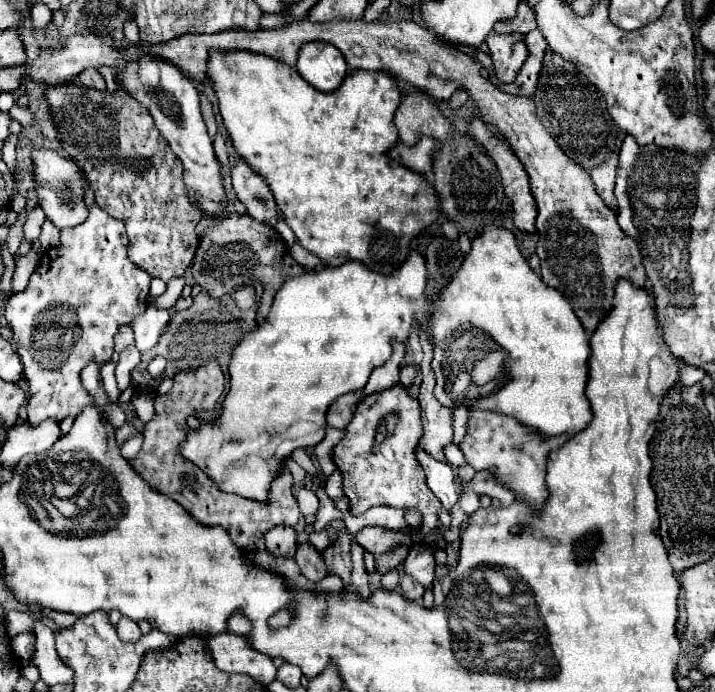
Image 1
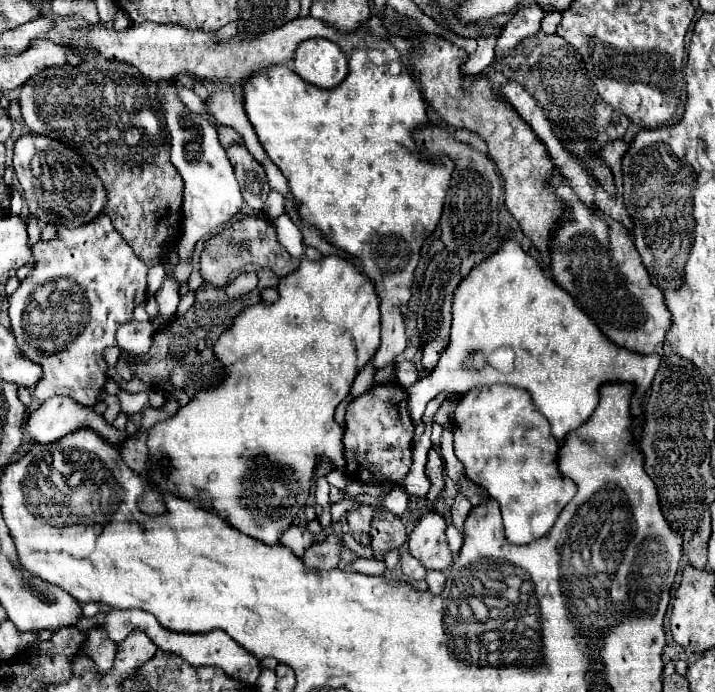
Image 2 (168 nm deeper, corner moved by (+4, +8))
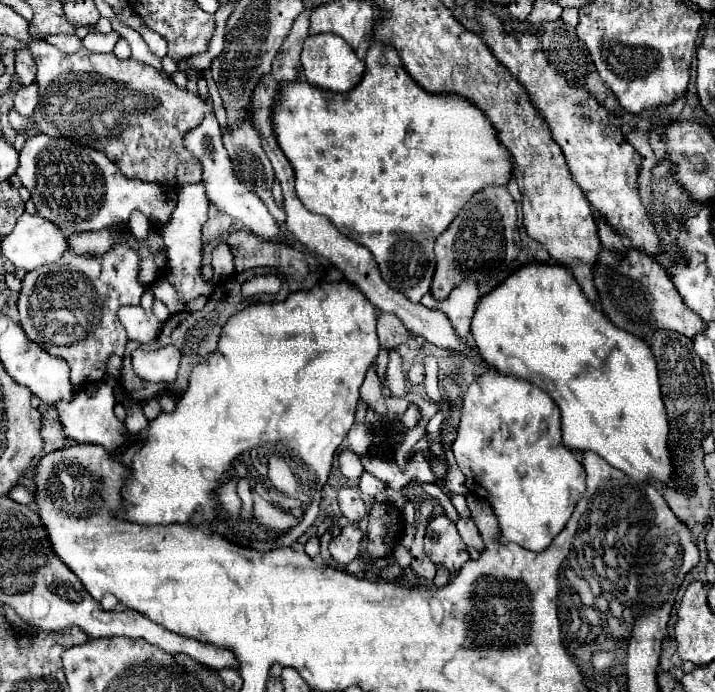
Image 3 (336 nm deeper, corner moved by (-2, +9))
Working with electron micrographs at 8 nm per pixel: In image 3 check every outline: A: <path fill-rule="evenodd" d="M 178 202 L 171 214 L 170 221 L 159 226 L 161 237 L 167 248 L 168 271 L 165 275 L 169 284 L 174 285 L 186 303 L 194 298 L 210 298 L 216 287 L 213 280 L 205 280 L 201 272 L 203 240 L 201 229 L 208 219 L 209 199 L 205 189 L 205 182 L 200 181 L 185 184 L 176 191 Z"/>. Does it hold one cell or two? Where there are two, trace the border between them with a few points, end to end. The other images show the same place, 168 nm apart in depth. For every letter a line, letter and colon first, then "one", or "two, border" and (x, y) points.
A: one

